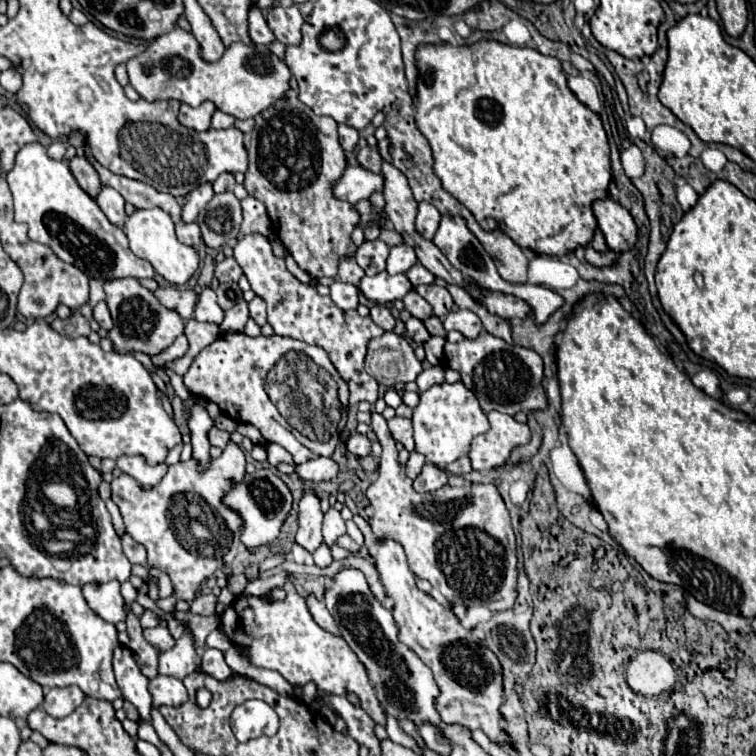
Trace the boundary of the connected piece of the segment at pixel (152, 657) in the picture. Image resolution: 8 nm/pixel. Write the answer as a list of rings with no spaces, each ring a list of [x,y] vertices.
[[[127,609],[127,635],[129,635],[129,651],[133,651],[133,659],[137,659],[137,665],[141,667],[141,673],[147,677],[155,677],[157,675],[157,649],[151,647],[141,633],[141,623],[135,617],[135,613],[131,609]]]

